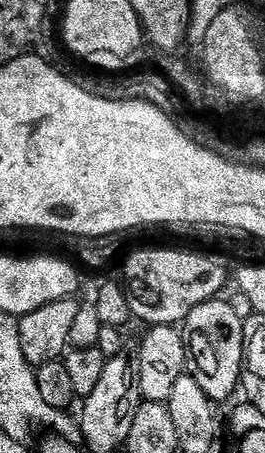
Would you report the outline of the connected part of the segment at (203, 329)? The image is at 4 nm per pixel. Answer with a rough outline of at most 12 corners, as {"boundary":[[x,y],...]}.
{"boundary":[[230,300],[193,307],[187,356],[208,399],[243,375],[243,322]]}

